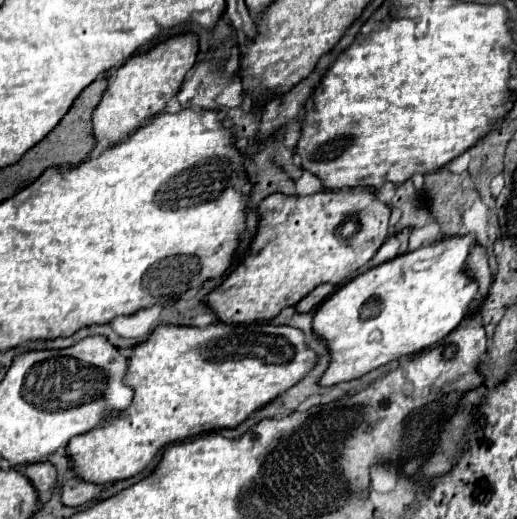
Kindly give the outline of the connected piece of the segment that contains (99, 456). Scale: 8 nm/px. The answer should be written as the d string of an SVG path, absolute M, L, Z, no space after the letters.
M214 322L206 328L184 328L184 326L156 326L150 336L134 346L134 352L128 356L128 372L126 372L126 382L130 384L130 388L134 388L134 400L130 402L130 408L126 408L126 412L118 412L118 416L110 416L110 420L106 420L106 424L100 424L100 428L96 428L94 432L86 432L86 436L76 436L74 440L70 440L70 444L66 444L66 456L72 460L72 470L78 478L90 482L90 484L106 484L106 482L116 482L116 480L126 480L132 478L136 474L140 474L156 456L156 452L160 452L162 448L174 444L174 442L182 442L190 436L198 436L200 432L210 432L210 430L220 430L220 428L236 428L240 422L244 422L254 410L266 406L268 402L272 402L274 398L278 398L282 392L286 392L288 388L292 388L296 382L300 382L310 368L316 364L316 354L306 348L304 344L304 334L298 328L290 328L290 326L274 326L274 324L222 324L222 322Z

